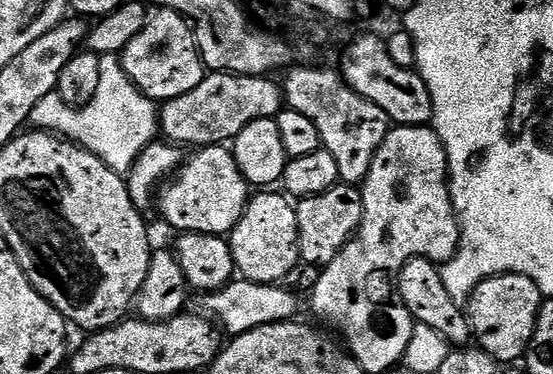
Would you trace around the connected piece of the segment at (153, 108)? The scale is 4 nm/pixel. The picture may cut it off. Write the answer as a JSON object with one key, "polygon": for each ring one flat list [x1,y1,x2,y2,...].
{"polygon":[[103,54,99,64,99,92,95,92,91,104,77,110,54,92,35,104,29,122,37,125,34,127,38,131,58,135,90,150,116,174,125,176,137,163,137,157,158,137,159,106,129,79,118,55]]}

